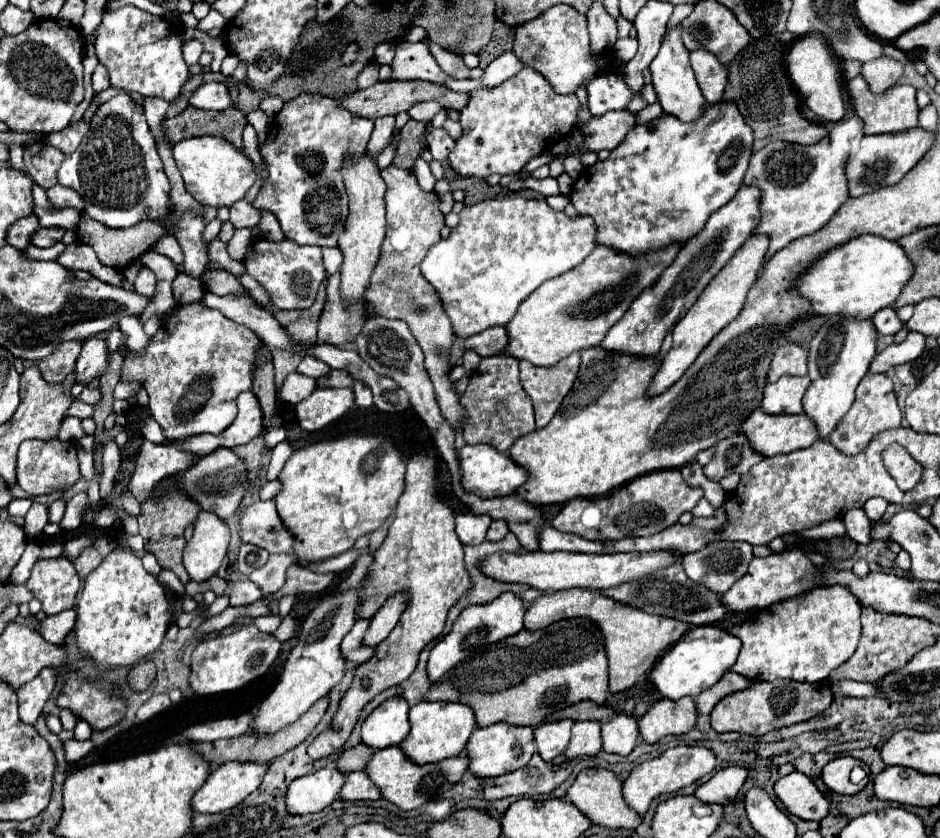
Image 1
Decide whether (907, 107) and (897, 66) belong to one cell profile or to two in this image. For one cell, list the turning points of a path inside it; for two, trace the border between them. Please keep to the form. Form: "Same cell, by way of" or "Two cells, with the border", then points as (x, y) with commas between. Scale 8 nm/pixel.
Two cells, with the border (860, 76), (863, 76), (865, 78), (865, 81), (867, 81), (873, 93), (882, 93), (883, 91), (890, 89), (893, 85), (899, 83)

